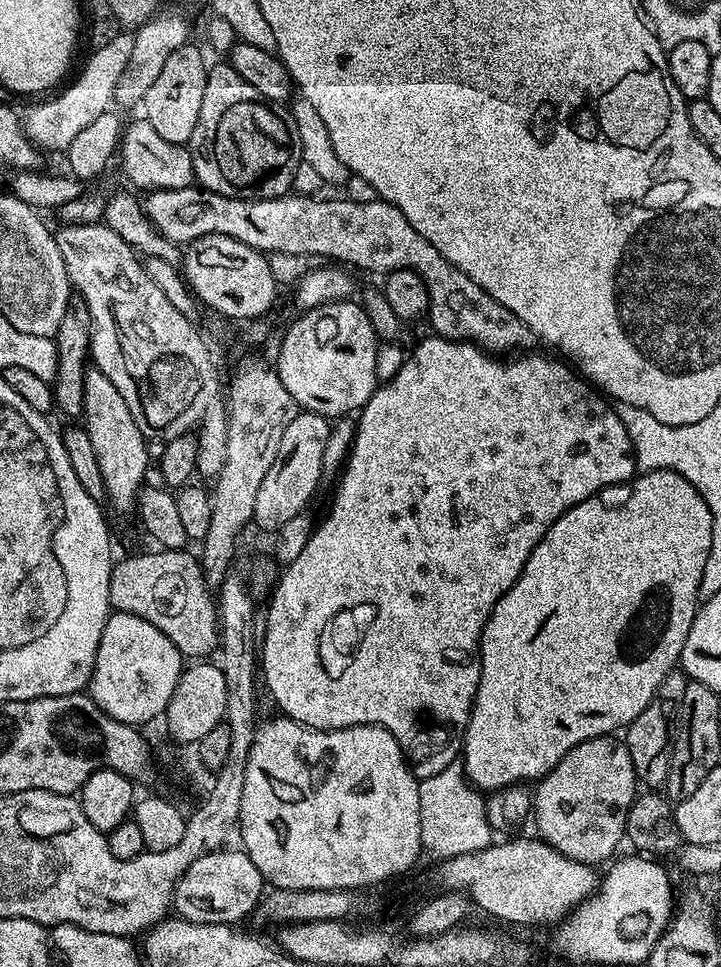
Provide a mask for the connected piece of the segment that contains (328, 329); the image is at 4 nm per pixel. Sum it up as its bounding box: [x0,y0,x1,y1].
[274,299,378,418]

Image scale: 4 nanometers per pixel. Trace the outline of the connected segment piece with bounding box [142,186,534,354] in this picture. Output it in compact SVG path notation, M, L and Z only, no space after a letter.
M193 186L191 188L183 188L182 190L152 190L147 193L148 201L143 201L143 210L150 223L157 231L165 236L168 240L179 246L187 246L193 240L209 236L210 234L226 234L230 238L234 238L238 242L242 242L251 248L257 248L259 252L265 254L273 254L272 252L281 252L284 256L329 256L327 258L332 262L339 262L341 265L349 266L353 264L356 268L365 268L368 272L380 272L379 274L387 274L394 270L402 270L409 268L414 270L414 274L418 274L418 278L422 278L422 282L426 282L426 290L428 291L428 315L427 323L432 323L431 331L438 336L444 336L448 340L466 340L475 342L479 347L487 350L492 354L504 354L507 348L516 348L512 350L524 350L528 343L534 340L532 332L520 319L514 314L510 314L510 310L506 310L506 306L502 306L502 302L498 302L494 298L490 298L490 294L486 294L486 290L482 286L478 286L478 282L474 282L466 274L462 274L462 270L458 270L450 262L446 262L446 258L442 258L442 254L438 254L438 250L434 250L434 246L430 246L430 242L426 242L426 238L422 238L422 234L418 234L414 230L414 226L410 226L410 222L406 222L406 214L402 214L402 210L398 210L393 204L387 204L386 201L379 198L371 198L372 200L315 200L312 196L296 196L297 194L289 194L286 196L275 196L269 200L239 200L233 196L222 196L207 192L202 187Z

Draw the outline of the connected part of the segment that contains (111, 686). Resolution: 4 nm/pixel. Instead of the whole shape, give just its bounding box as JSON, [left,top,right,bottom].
[87,611,185,726]

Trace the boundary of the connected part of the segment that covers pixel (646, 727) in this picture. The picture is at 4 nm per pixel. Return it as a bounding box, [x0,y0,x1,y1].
[622,670,689,790]

